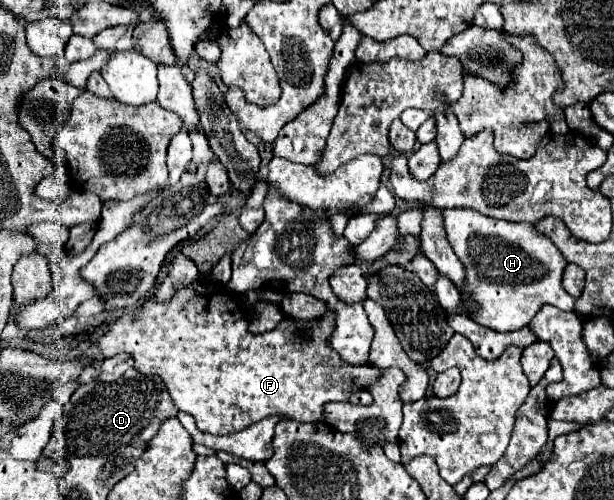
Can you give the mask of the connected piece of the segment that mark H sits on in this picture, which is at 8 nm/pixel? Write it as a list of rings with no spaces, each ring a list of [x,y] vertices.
[[[444,209],[444,229],[454,253],[464,265],[464,289],[476,305],[476,311],[466,309],[466,313],[476,323],[506,333],[526,327],[546,303],[562,311],[574,311],[576,299],[562,287],[568,261],[534,223],[498,221],[472,209]]]

